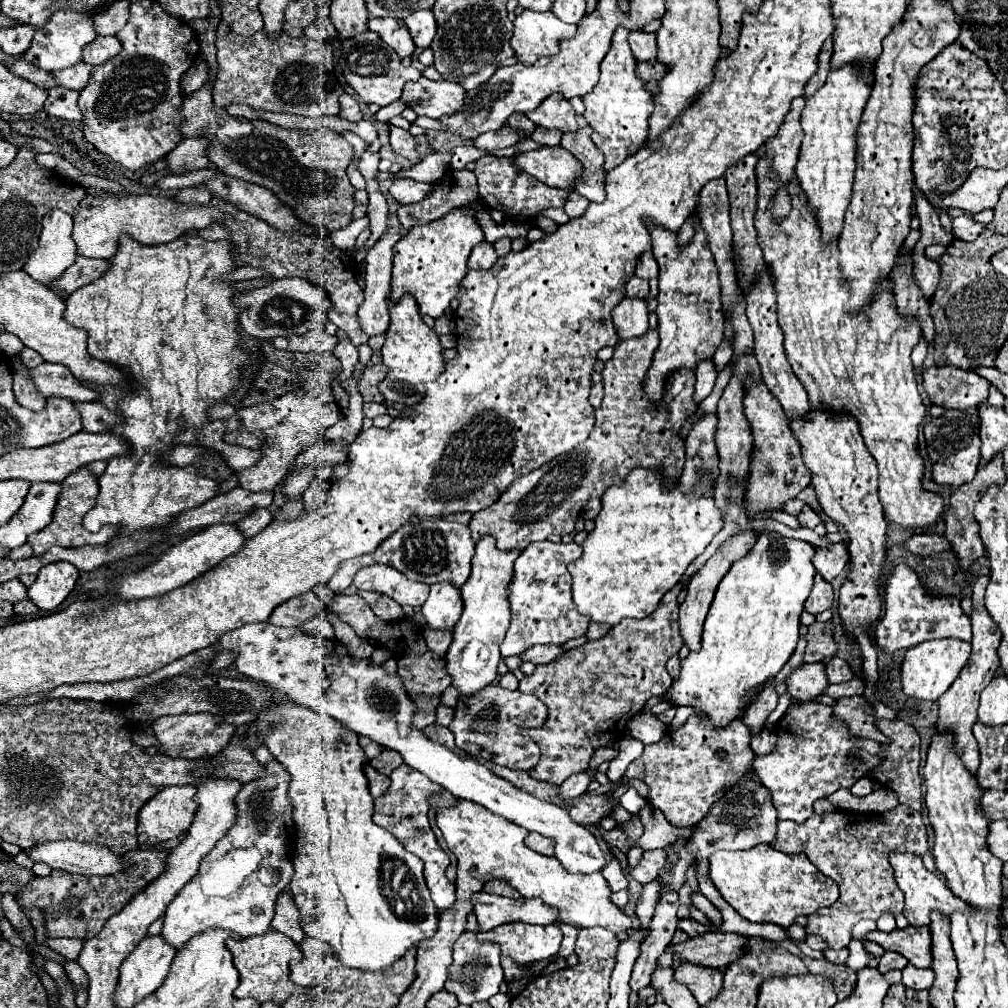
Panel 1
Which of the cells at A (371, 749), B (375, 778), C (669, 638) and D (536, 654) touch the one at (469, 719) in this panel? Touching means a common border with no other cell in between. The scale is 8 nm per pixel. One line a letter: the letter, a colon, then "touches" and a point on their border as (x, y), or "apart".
A: apart
B: apart
C: touches (535, 727)
D: apart

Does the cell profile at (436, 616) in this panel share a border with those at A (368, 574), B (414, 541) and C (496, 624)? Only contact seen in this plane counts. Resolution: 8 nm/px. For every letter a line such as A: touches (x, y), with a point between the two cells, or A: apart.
A: touches (427, 596)
B: touches (447, 582)
C: touches (463, 607)

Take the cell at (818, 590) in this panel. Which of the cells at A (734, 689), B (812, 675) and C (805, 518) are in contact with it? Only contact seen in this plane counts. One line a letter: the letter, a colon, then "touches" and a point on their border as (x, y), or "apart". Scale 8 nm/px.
A: touches (810, 590)
B: apart
C: apart

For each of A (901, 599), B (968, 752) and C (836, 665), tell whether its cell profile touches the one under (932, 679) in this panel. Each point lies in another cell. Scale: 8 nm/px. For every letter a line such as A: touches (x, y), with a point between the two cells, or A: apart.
A: touches (939, 638)
B: touches (959, 672)
C: apart

